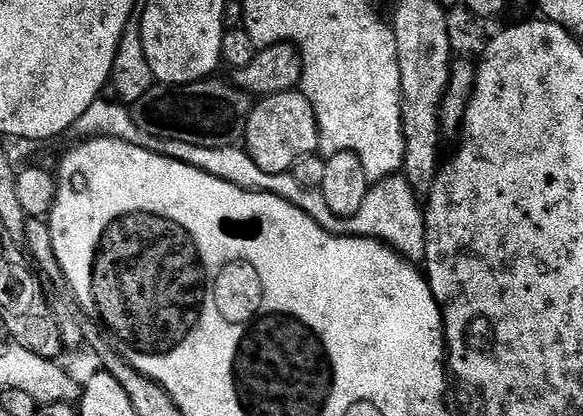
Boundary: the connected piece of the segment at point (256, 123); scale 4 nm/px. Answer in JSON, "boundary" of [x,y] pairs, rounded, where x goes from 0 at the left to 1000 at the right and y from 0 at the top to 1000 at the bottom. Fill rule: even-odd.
{"boundary":[[[501,214],[448,238],[425,279],[419,358],[434,389],[453,404],[453,413],[468,418],[489,418],[503,404],[508,385],[540,368],[545,358],[545,300],[525,228]]]}

